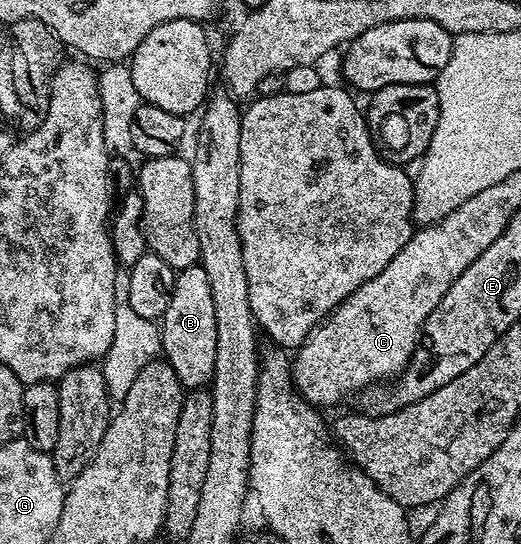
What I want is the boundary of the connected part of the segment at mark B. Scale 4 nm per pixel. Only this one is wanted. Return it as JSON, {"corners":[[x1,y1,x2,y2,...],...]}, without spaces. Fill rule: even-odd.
{"corners":[[197,265,176,272,174,293,170,293,170,305,166,305,166,313,158,326,163,358,174,369,180,384,185,389,207,388,212,382,218,353,218,325,214,297,210,297,210,281,206,281,203,267]]}

